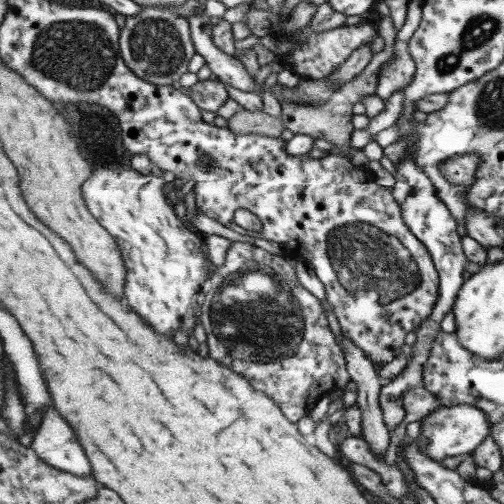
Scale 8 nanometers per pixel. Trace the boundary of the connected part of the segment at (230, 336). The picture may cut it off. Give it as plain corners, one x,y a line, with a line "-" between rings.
233,241
228,248
226,258
223,266
214,268
206,282
205,297
201,305
200,321
207,334
207,343
209,348
209,356
215,360
218,360
220,364
223,364
225,368
233,369
233,372
241,372
241,375
254,384
255,389
260,389
261,392
268,393
270,397
283,409
285,416
293,422
299,422
301,418
308,416
308,413
312,410
319,398
325,394
325,392
331,392
335,388
342,388
349,382
349,373
345,372
345,360
344,354
333,342
333,334
327,326
327,320
325,316
321,314
321,308
317,304
317,298
313,294
309,294
299,278
297,278
297,272
293,268
293,264
289,264
289,259
282,257
281,255
271,254
263,248
259,248
251,244
251,242
236,242

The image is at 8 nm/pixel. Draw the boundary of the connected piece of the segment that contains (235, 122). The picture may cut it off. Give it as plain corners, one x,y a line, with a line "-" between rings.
243,110
228,120
228,127
239,134
260,134
276,138
285,132
281,118
261,111

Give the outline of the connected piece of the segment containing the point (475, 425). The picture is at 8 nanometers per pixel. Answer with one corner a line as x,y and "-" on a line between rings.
470,404
441,406
437,410
429,412
429,416
425,416
420,422
420,433
415,439
415,443
425,455
436,461
447,456
471,453
490,432
485,412

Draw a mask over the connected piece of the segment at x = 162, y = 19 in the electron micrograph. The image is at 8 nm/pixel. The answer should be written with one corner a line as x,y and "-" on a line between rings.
147,7
137,16
125,18
120,32
121,55
136,76
158,85
172,85
189,70
191,59
196,51
190,22
171,9

